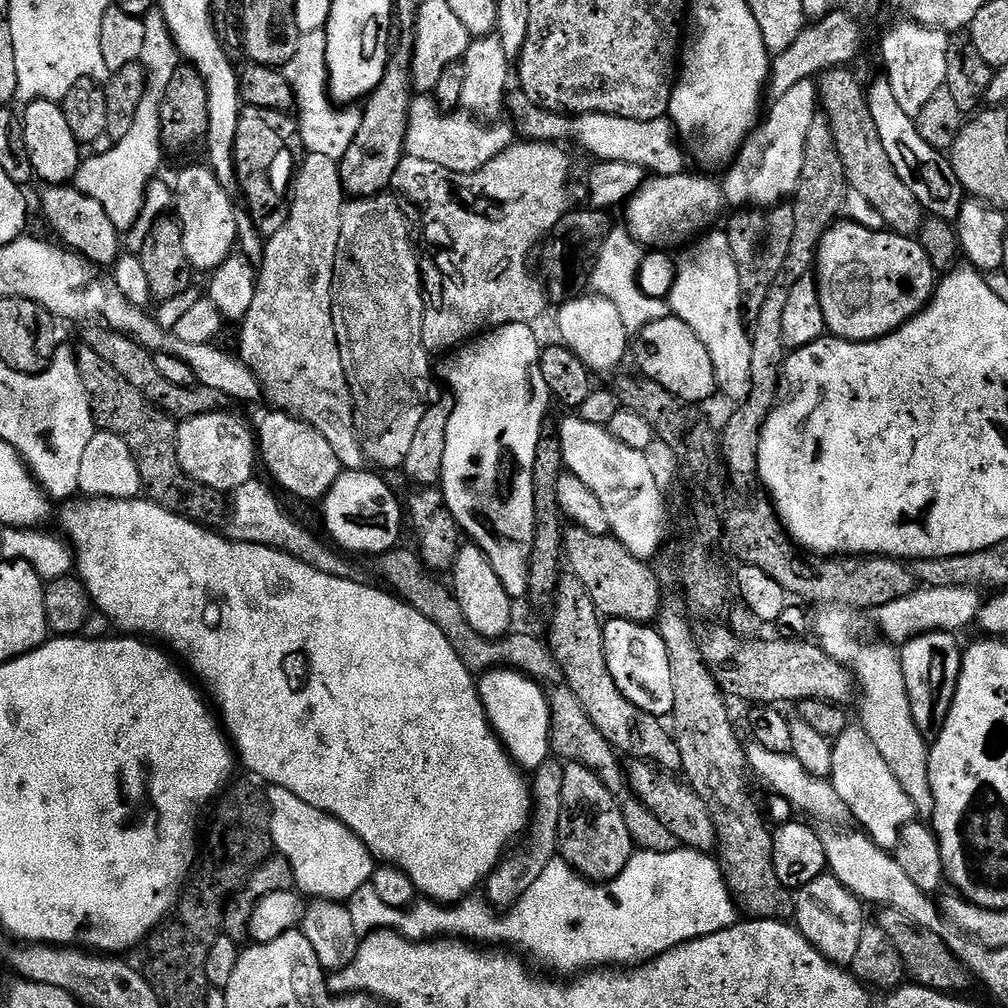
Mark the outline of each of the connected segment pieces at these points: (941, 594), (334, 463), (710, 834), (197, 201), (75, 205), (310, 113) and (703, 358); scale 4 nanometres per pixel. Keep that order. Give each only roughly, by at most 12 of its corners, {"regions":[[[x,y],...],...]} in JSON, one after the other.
{"regions":[[[917,586],[875,609],[883,639],[903,646],[977,621],[975,587]],[[279,410],[258,456],[290,495],[323,501],[342,471],[330,442]],[[638,759],[633,794],[683,847],[717,847],[711,811],[687,782]],[[211,167],[174,180],[186,258],[211,274],[233,255],[237,205]],[[49,184],[44,216],[63,247],[115,265],[122,233],[75,186]],[[326,31],[284,65],[305,149],[340,161],[358,116],[328,90]],[[671,314],[635,333],[639,375],[688,406],[717,395],[702,338]]]}

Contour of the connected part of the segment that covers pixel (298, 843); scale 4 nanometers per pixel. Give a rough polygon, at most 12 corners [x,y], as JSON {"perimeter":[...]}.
{"perimeter":[[285,788],[273,849],[305,897],[347,902],[378,864],[358,834]]}

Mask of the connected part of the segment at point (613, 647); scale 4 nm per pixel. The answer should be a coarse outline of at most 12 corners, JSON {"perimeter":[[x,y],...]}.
{"perimeter":[[604,624],[606,666],[638,710],[671,717],[670,655],[657,629]]}

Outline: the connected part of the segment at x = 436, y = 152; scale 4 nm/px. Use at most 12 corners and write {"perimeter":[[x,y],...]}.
{"perimeter":[[415,95],[405,153],[476,173],[516,140],[466,110]]}

